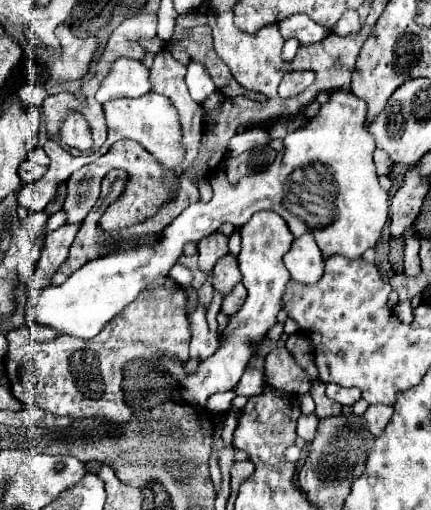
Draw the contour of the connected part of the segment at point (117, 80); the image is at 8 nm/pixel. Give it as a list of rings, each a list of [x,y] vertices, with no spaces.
[[[120,58],[112,64],[110,74],[102,80],[96,100],[104,104],[114,98],[138,98],[150,92],[150,88],[148,68],[138,60]]]

